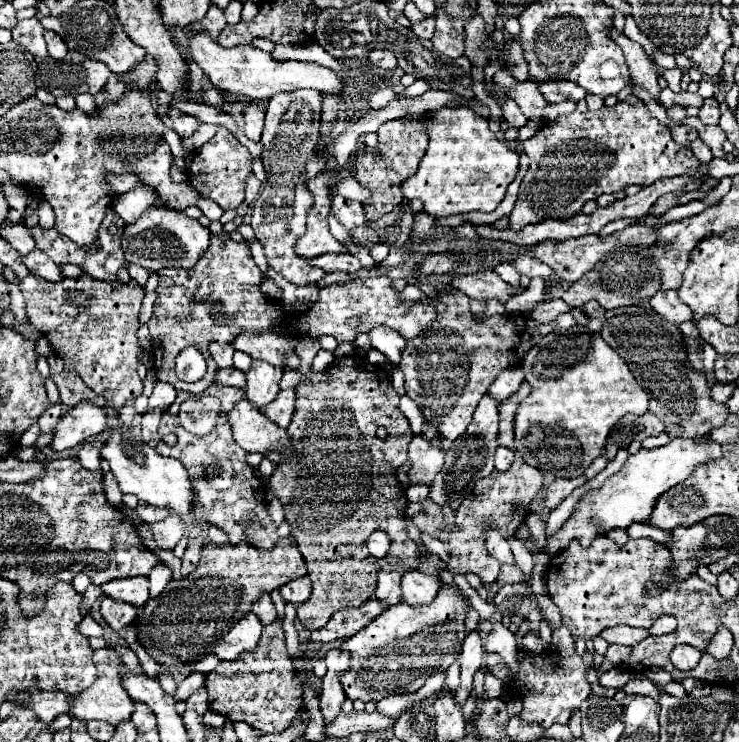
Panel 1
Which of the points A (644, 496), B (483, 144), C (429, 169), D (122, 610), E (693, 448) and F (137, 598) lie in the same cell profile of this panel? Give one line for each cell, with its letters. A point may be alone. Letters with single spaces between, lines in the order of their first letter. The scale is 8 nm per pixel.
A E
B C
D
F

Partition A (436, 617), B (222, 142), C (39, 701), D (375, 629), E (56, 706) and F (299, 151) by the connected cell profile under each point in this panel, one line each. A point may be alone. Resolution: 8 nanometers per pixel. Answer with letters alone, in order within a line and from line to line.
A D
B
C E
F

